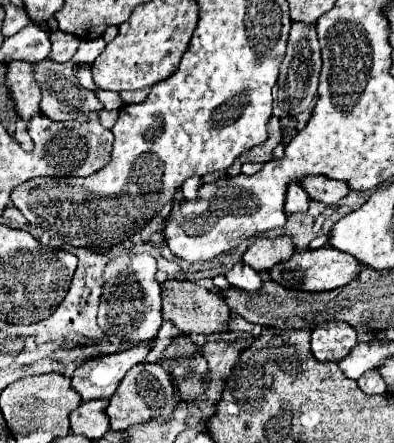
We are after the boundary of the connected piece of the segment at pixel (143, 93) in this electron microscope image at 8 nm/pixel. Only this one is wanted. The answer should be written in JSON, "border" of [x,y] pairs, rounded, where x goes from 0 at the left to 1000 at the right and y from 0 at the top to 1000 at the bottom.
{"border":[[[365,196],[365,201],[355,201],[355,205],[315,205],[315,210],[305,210],[305,219],[310,219],[310,228],[315,228],[320,237],[335,237],[335,233],[365,228],[365,223],[376,219],[376,210],[381,210],[381,196]]]}

